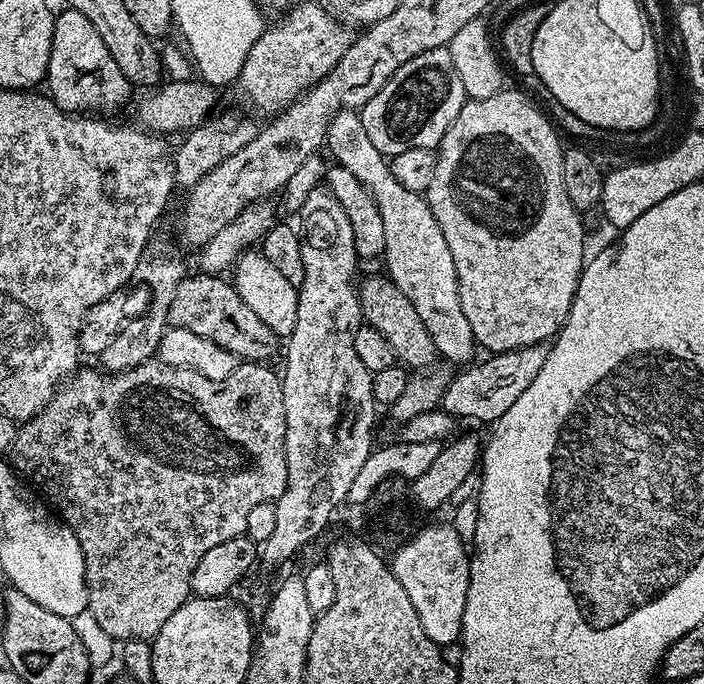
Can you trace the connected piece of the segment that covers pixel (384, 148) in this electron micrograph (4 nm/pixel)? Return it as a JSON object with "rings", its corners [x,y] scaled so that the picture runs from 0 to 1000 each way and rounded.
{"rings":[[[629,69],[605,73],[578,88],[548,126],[510,159],[510,167],[526,208],[531,208],[547,231],[555,231],[571,225],[571,219],[624,218],[639,178],[651,173],[659,151],[656,114],[651,114],[651,102],[645,102],[645,85],[639,85],[635,69]]]}

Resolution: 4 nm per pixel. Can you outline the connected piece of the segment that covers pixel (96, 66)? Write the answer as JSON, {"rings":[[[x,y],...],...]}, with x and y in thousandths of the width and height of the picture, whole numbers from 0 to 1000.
{"rings":[[[98,10],[78,19],[77,61],[71,67],[71,96],[65,113],[67,139],[91,167],[151,167],[190,140],[190,124],[173,108],[161,80],[145,61],[134,37]]]}

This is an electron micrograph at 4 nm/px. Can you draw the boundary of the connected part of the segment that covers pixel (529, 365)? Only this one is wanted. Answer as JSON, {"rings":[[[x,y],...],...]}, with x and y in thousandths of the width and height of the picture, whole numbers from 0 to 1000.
{"rings":[[[770,501],[723,515],[706,515],[695,519],[695,526],[688,526],[683,532],[672,531],[649,542],[631,572],[629,601],[649,611],[661,608],[665,614],[702,617],[713,611],[713,605],[719,605],[719,599],[724,599],[724,594],[736,588],[737,579],[747,572],[747,564],[753,564],[753,558],[764,553],[764,541],[770,541],[770,534],[776,531],[778,510],[780,504]]]}

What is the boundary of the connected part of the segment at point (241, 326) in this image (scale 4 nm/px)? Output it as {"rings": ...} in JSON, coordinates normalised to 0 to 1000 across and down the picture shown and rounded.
{"rings":[[[313,401],[263,402],[261,409],[247,424],[247,439],[241,442],[239,471],[243,478],[271,482],[276,488],[287,488],[287,494],[298,494],[315,512],[327,512],[347,529],[381,529],[392,515],[395,494],[349,442],[335,428],[328,414],[318,411]]]}

